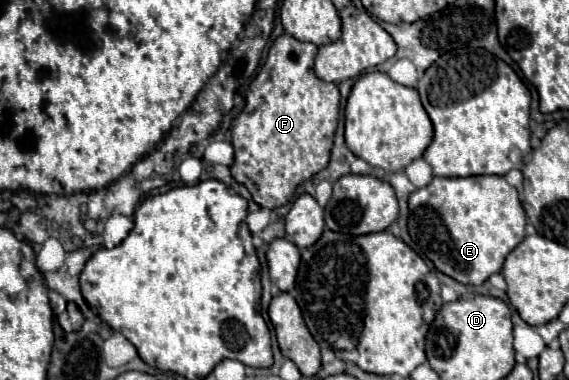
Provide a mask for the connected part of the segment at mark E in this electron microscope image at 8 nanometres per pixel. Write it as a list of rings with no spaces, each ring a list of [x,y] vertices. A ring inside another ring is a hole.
[[[435,176],[431,184],[415,190],[409,196],[409,234],[415,246],[435,264],[437,270],[455,278],[461,284],[483,284],[491,274],[503,268],[505,256],[525,238],[525,210],[519,202],[517,190],[507,184],[503,176],[467,176],[441,178]]]

